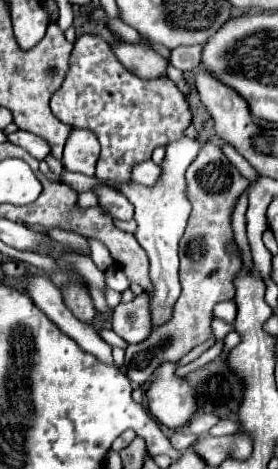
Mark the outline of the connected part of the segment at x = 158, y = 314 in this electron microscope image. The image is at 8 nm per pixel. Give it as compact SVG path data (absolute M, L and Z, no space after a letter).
M183 137L179 141L173 141L167 145L167 157L163 163L163 175L157 185L145 187L137 183L129 183L121 187L121 193L135 205L135 221L137 221L137 233L135 239L139 245L147 251L149 257L149 277L153 283L153 295L149 297L149 309L153 319L153 329L161 327L161 323L169 321L169 315L173 313L173 303L177 301L181 287L179 287L179 259L177 259L177 243L185 231L191 203L185 197L185 169L191 165L191 161L197 157L201 145L197 139Z

